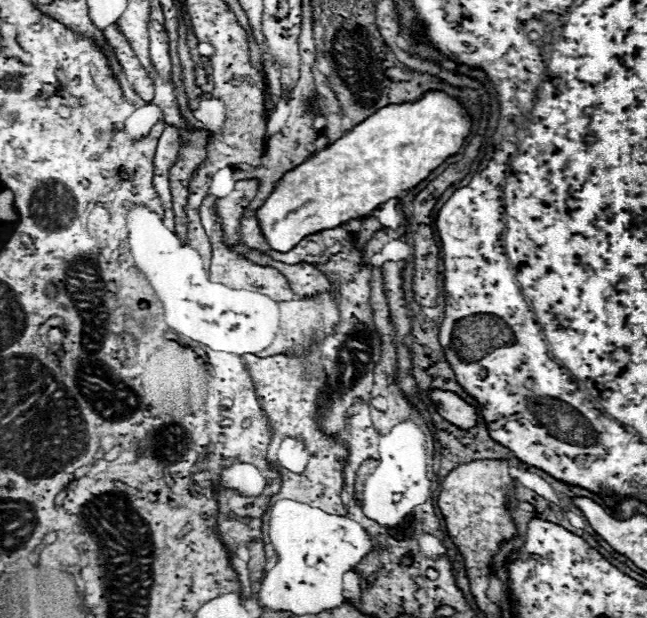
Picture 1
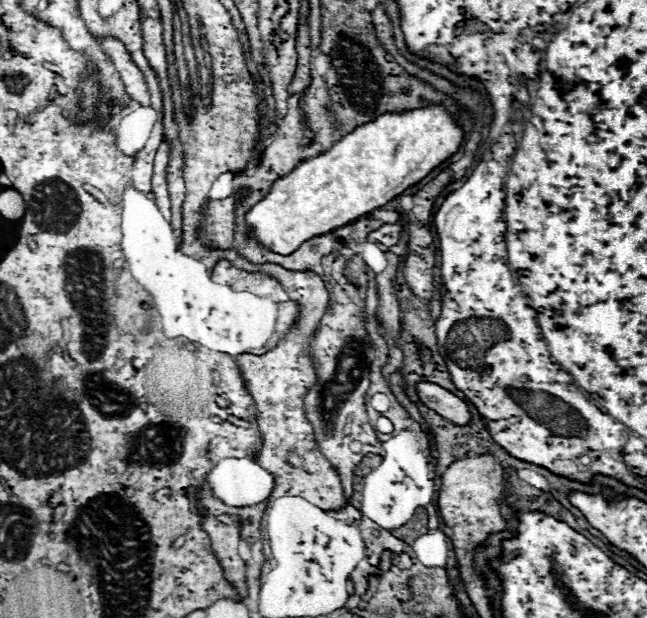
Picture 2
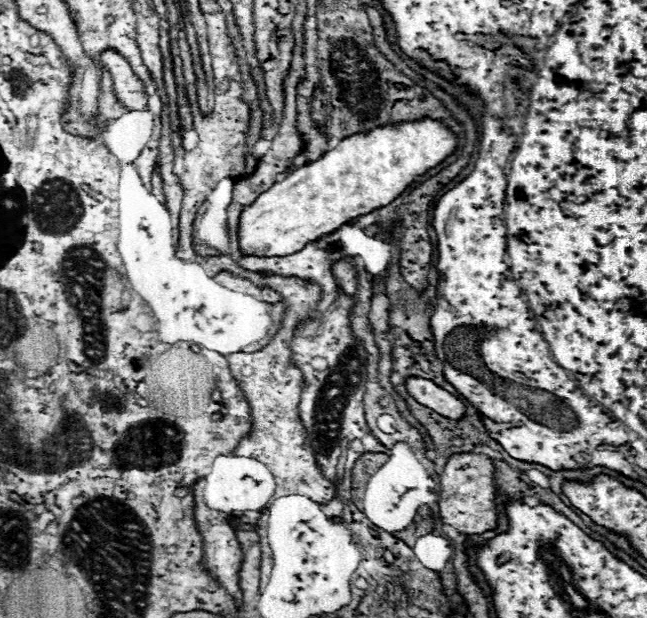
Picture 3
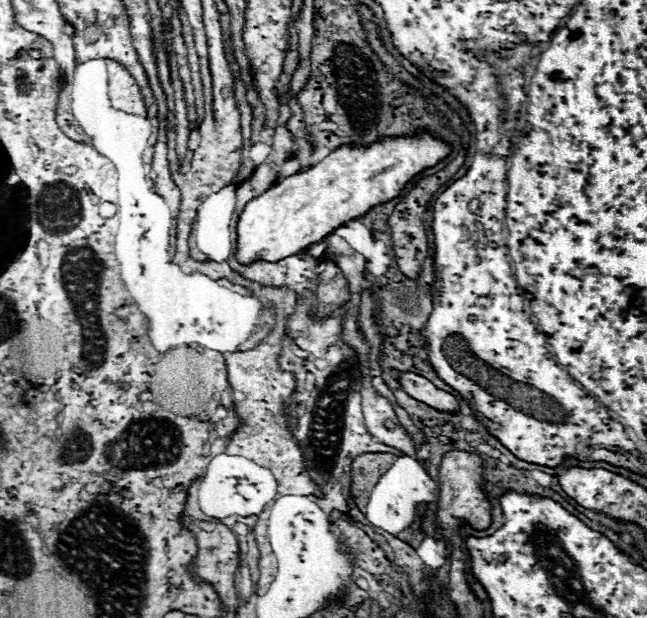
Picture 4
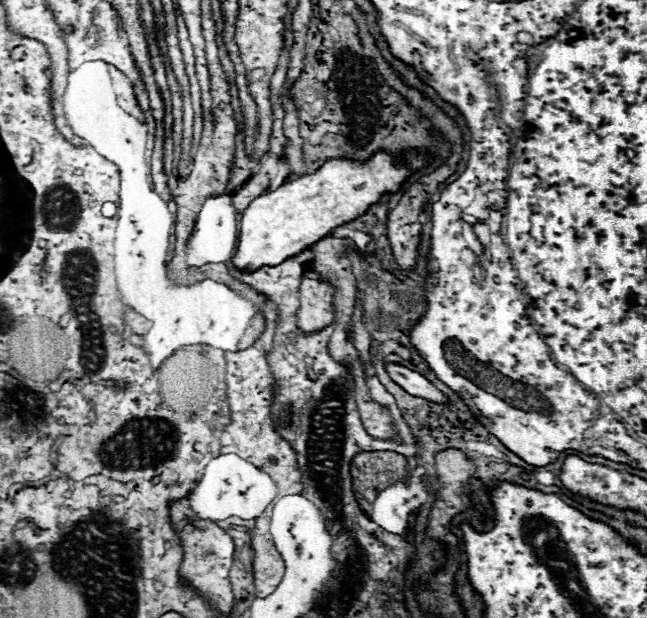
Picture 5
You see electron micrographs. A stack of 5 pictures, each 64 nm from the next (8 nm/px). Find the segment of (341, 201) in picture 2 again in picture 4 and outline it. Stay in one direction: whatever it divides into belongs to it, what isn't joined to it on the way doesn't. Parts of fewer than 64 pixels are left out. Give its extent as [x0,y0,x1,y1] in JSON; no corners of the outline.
[236,130,452,264]

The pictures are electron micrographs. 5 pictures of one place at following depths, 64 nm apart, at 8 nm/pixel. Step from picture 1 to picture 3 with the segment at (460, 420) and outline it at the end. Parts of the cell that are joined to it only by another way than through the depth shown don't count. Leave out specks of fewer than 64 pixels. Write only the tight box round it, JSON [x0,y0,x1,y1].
[406,378,466,420]

